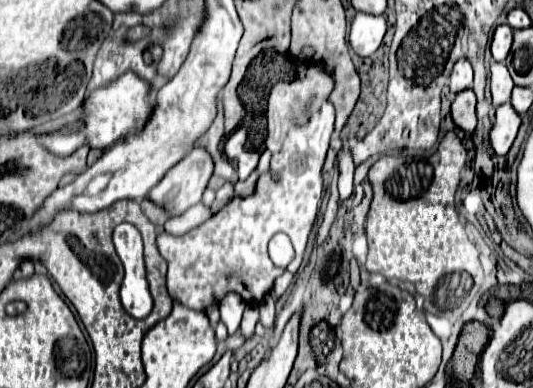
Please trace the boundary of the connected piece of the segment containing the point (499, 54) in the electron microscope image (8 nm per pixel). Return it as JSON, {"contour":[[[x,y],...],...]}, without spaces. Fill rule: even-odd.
{"contour":[[[502,23],[494,29],[494,35],[492,35],[492,57],[496,61],[504,61],[510,45],[512,45],[512,29],[506,23]]]}

